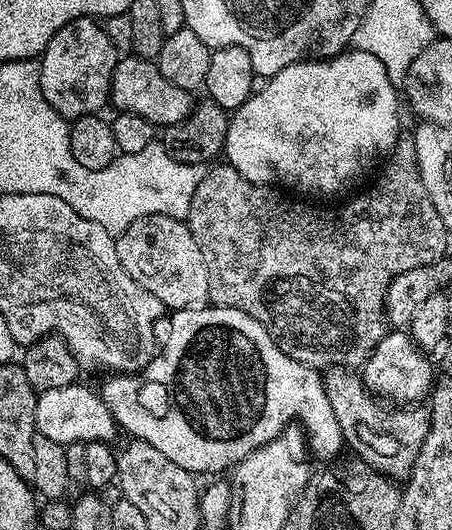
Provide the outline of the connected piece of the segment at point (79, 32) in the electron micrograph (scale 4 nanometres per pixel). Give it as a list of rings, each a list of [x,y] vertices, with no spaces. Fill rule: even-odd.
[[[94,17],[73,20],[53,35],[38,59],[41,92],[56,112],[68,120],[99,114],[111,96],[111,77],[116,61],[117,52]]]

